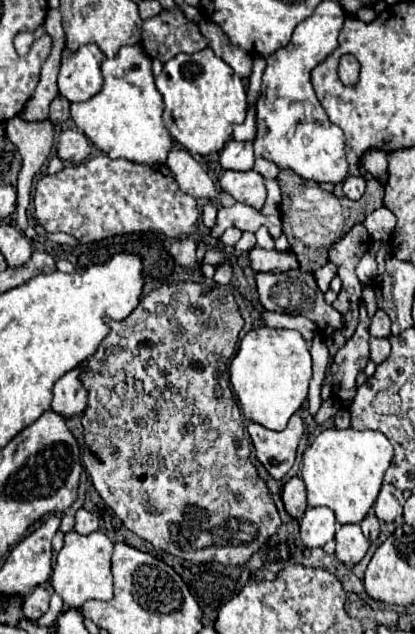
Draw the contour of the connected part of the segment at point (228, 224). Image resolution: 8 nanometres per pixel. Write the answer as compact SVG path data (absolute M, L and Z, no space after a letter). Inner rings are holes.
M235 204L231 208L219 208L219 218L215 228L211 230L213 238L219 238L227 228L239 228L239 230L249 230L257 232L261 226L269 228L269 234L277 238L281 234L281 220L279 216L265 216L261 210L249 208L247 204Z

